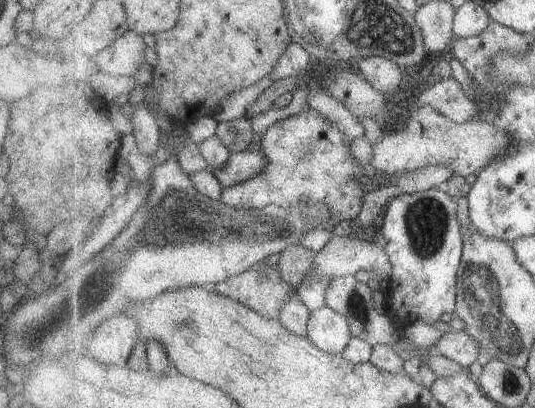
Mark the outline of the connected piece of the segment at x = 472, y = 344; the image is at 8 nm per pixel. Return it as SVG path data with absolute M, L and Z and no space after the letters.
M450 331L444 333L443 336L435 343L435 354L444 355L456 363L462 363L462 367L470 367L476 361L482 345L478 345L468 331Z

